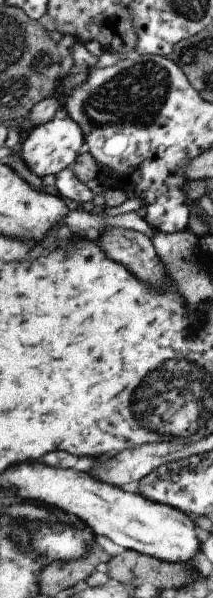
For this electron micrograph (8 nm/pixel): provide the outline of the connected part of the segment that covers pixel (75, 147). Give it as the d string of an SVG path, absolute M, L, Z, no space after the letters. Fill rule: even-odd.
M60 113L50 122L33 128L25 141L18 145L16 152L35 175L45 177L56 175L62 169L71 167L85 149L84 141L81 126L69 116Z

